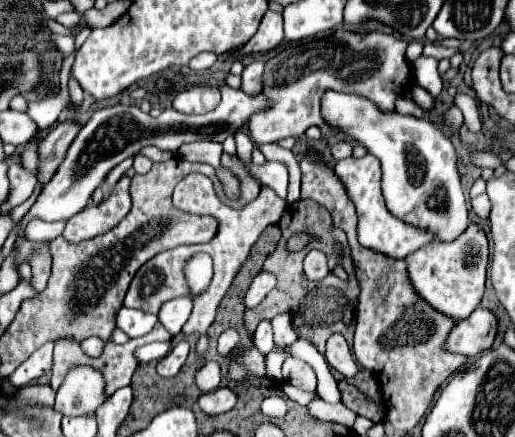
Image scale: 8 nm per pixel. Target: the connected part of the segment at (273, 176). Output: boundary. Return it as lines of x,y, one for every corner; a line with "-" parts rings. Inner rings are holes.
241,161
241,163
243,163
245,169
249,171
249,175
255,177
259,183
263,183
263,185
275,189
275,193
277,193
281,199
287,197
287,185
289,185
289,179
287,179
287,167
285,167
285,165
281,165
281,163
263,163
263,165
255,165
255,163
245,163
245,161

